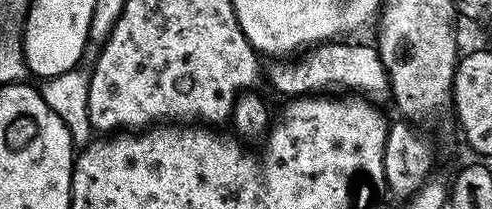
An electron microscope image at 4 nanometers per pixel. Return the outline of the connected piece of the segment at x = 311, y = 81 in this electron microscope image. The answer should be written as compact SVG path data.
M332 40L308 49L294 60L279 60L271 70L271 82L283 96L311 96L318 92L331 92L334 86L344 86L344 91L366 96L371 100L387 98L389 87L387 73L379 59L379 51L374 45L350 46L347 40Z

